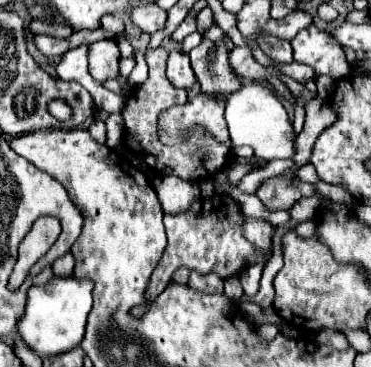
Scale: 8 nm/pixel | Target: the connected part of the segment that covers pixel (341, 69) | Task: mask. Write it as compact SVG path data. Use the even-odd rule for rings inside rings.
M314 25L302 29L290 43L294 47L294 61L310 65L316 75L344 79L352 73L344 47Z

